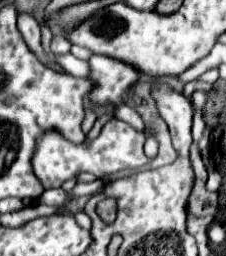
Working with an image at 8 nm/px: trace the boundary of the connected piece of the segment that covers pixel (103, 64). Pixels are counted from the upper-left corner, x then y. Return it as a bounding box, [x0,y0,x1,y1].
[89,54,145,130]

